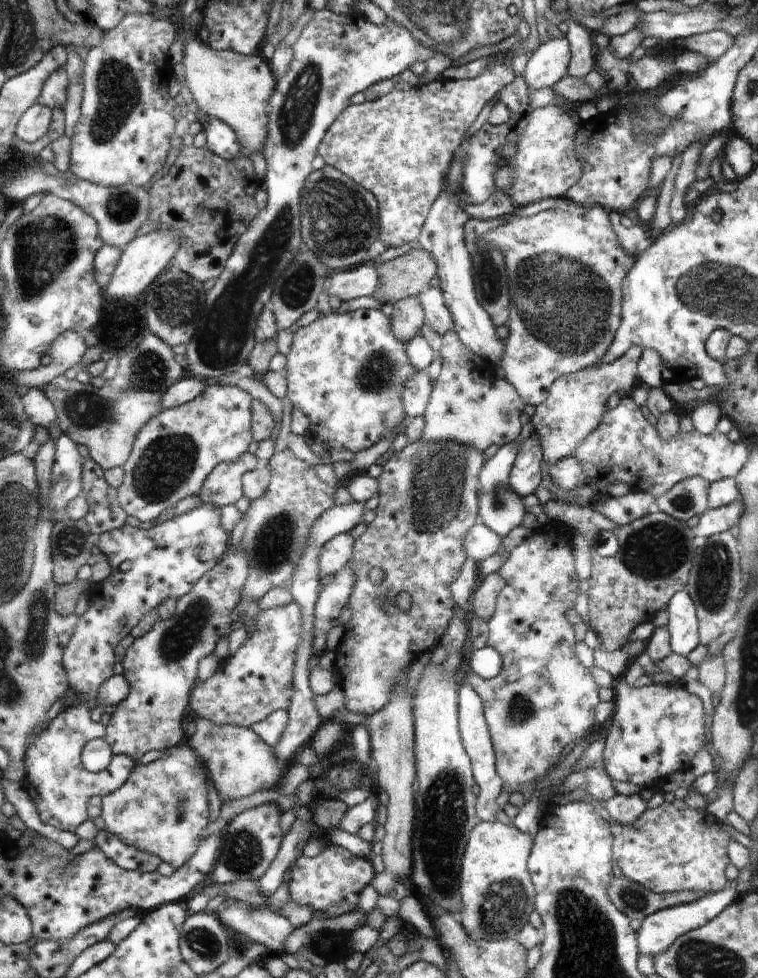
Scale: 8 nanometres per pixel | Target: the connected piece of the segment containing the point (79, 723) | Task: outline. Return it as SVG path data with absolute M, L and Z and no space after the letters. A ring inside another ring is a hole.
M76 701L69 704L64 710L58 713L51 721L46 722L46 726L35 736L36 740L27 750L23 763L26 766L26 778L23 781L23 789L29 794L35 809L39 814L39 819L44 824L50 824L60 830L75 832L76 828L89 818L87 815L87 804L91 796L110 795L118 791L120 787L130 778L136 762L132 757L126 755L113 755L110 764L99 773L92 773L82 767L80 753L87 742L93 738L104 738L106 728L102 723L95 723L90 717L91 709L88 705L91 702Z

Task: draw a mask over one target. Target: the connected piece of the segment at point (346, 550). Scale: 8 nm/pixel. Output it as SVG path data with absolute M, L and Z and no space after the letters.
M348 533L337 534L331 538L319 554L319 578L335 575L342 571L348 564L353 555L353 542L355 540Z

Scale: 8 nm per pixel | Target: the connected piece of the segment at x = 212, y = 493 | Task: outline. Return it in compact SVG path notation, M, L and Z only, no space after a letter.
M246 451L233 463L217 464L203 482L199 492L202 505L208 503L220 509L224 505L235 505L243 496L242 475L256 468L258 458Z

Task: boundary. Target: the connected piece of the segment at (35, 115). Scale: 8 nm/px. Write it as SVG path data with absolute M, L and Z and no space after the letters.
M36 102L18 120L15 135L26 142L34 142L47 134L50 120L52 109Z

